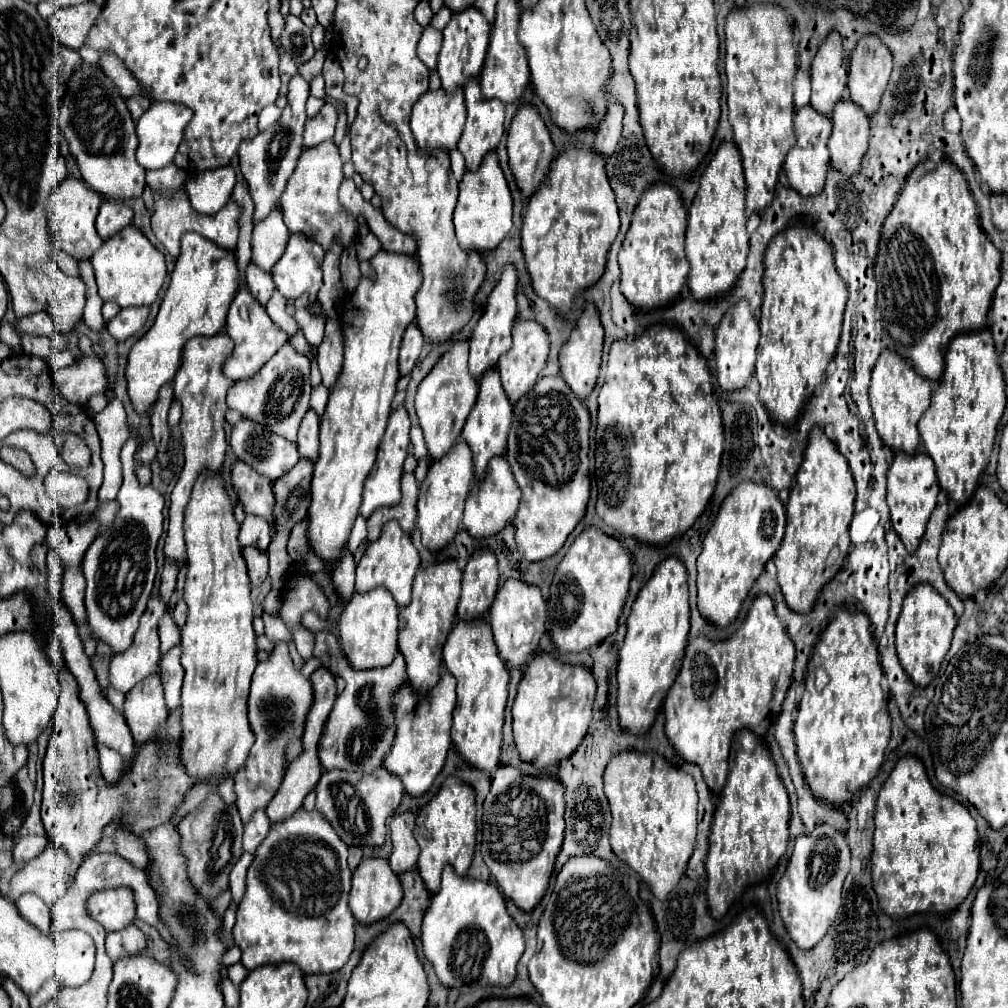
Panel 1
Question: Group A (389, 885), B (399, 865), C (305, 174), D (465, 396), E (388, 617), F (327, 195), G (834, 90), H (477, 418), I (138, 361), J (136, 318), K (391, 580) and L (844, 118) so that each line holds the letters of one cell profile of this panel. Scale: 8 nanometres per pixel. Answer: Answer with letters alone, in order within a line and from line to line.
A
B
C F
D
E
G
H
I
J
K
L

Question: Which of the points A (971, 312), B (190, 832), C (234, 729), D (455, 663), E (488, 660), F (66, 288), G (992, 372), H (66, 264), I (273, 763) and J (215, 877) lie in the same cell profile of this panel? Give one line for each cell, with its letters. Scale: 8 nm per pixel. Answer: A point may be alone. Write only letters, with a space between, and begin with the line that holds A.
A
B J
C
D E
F
G
H
I

